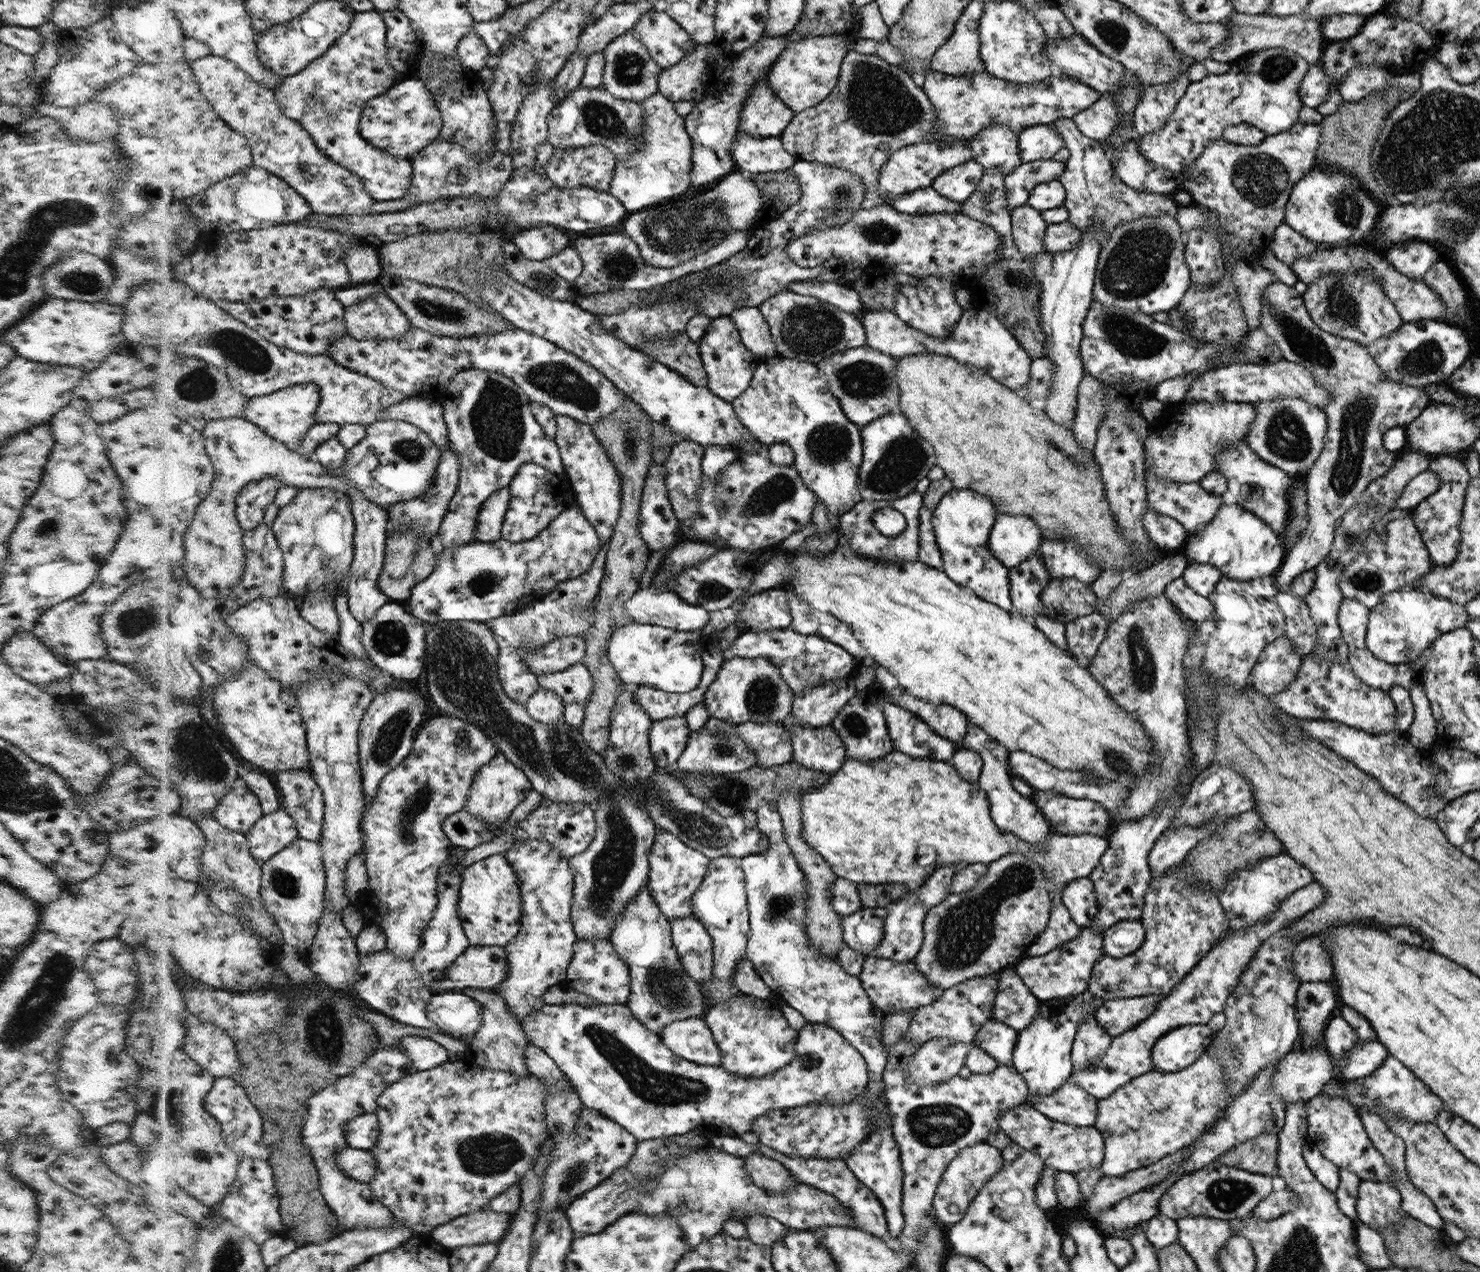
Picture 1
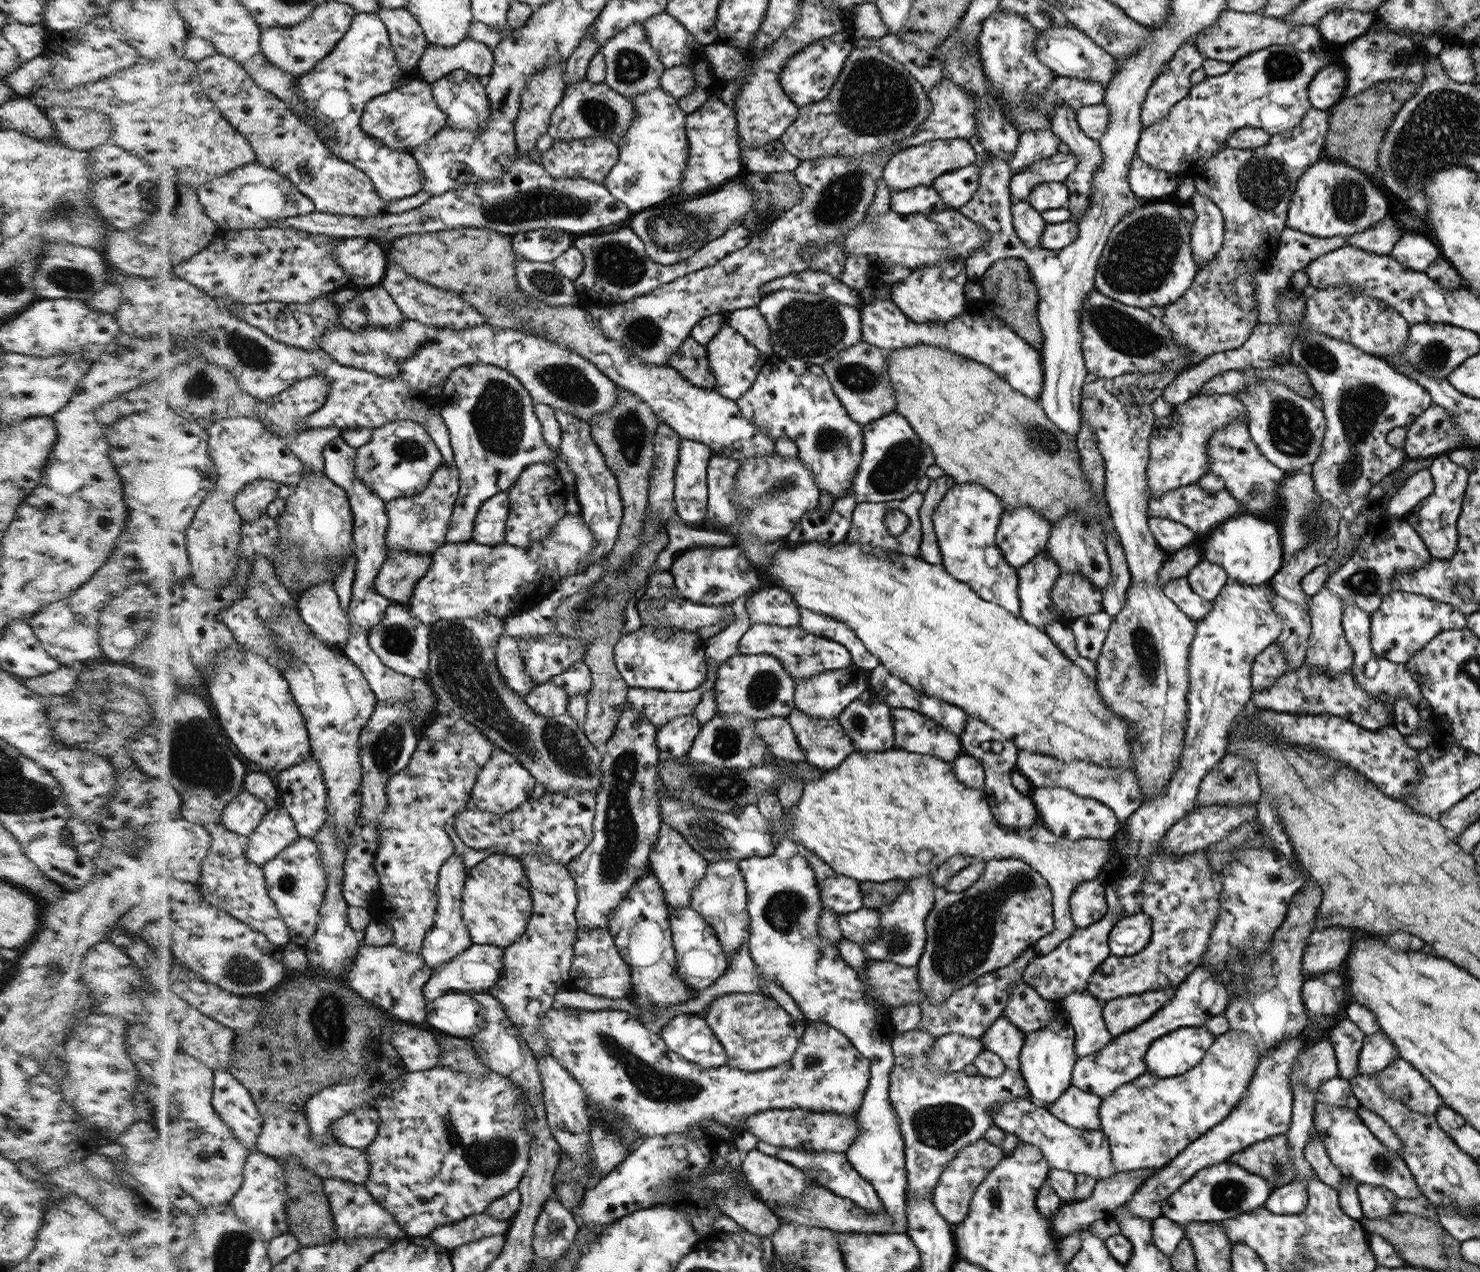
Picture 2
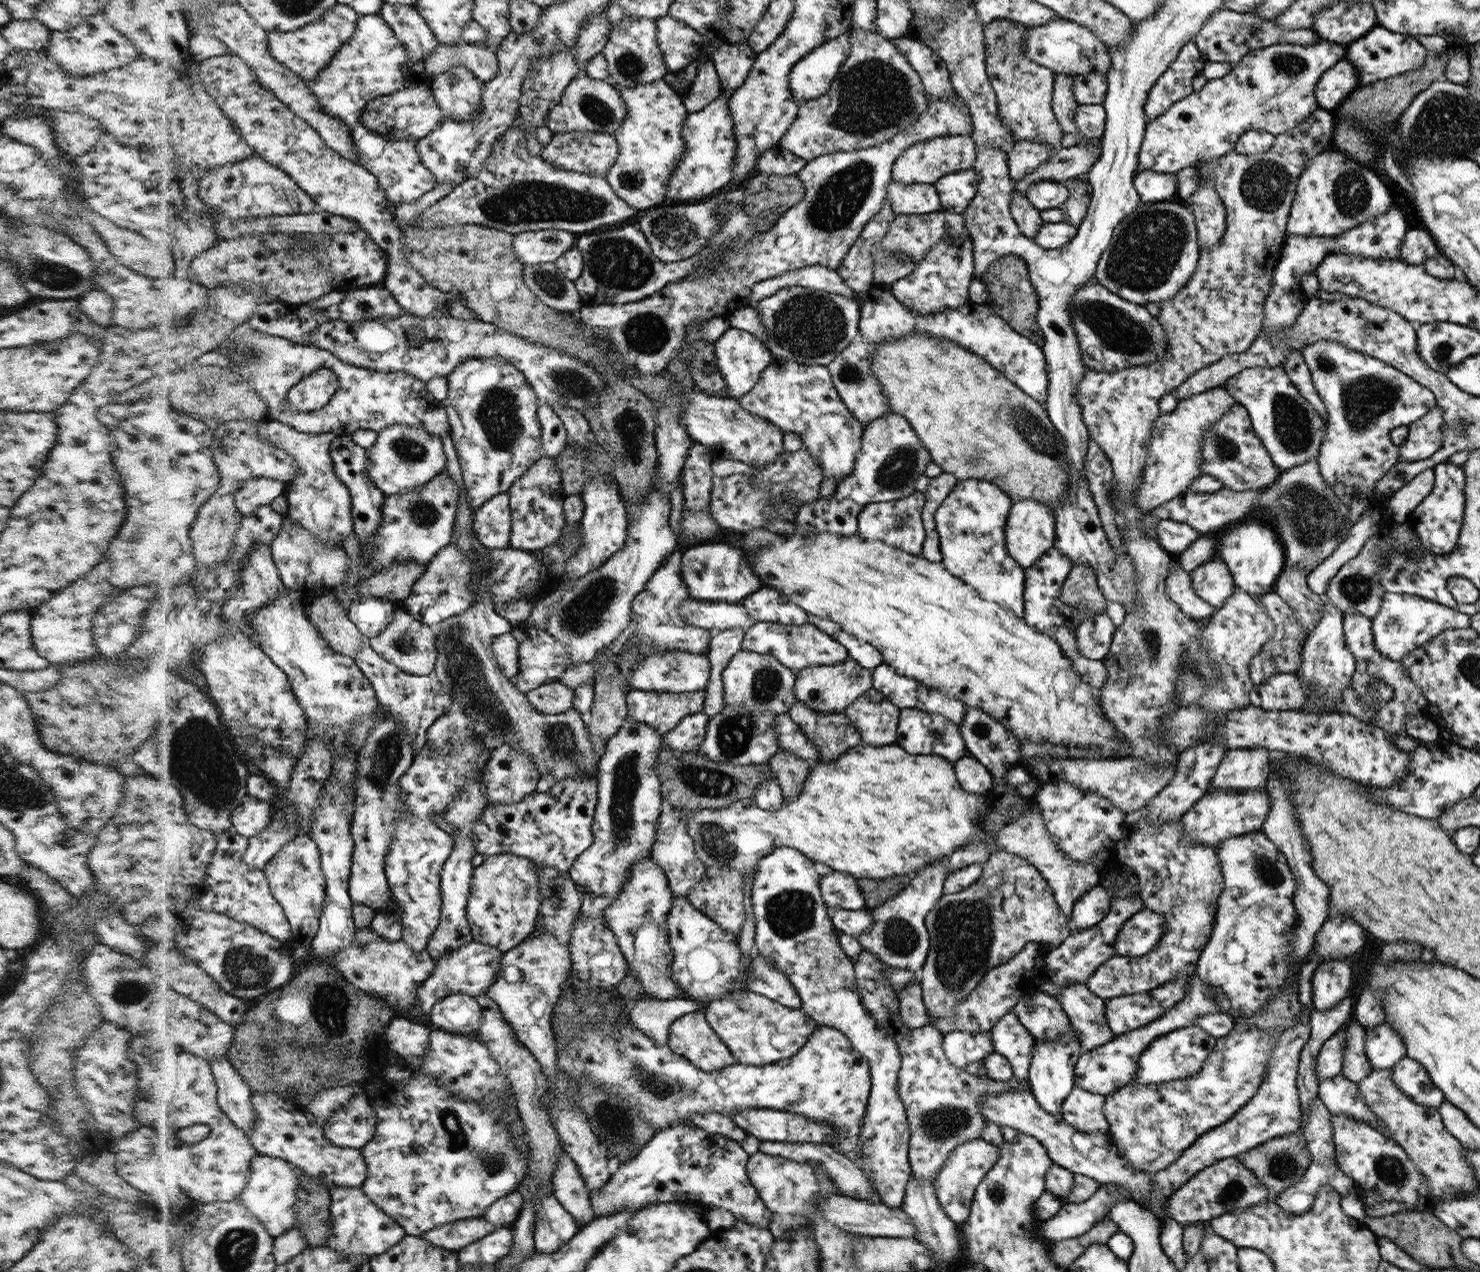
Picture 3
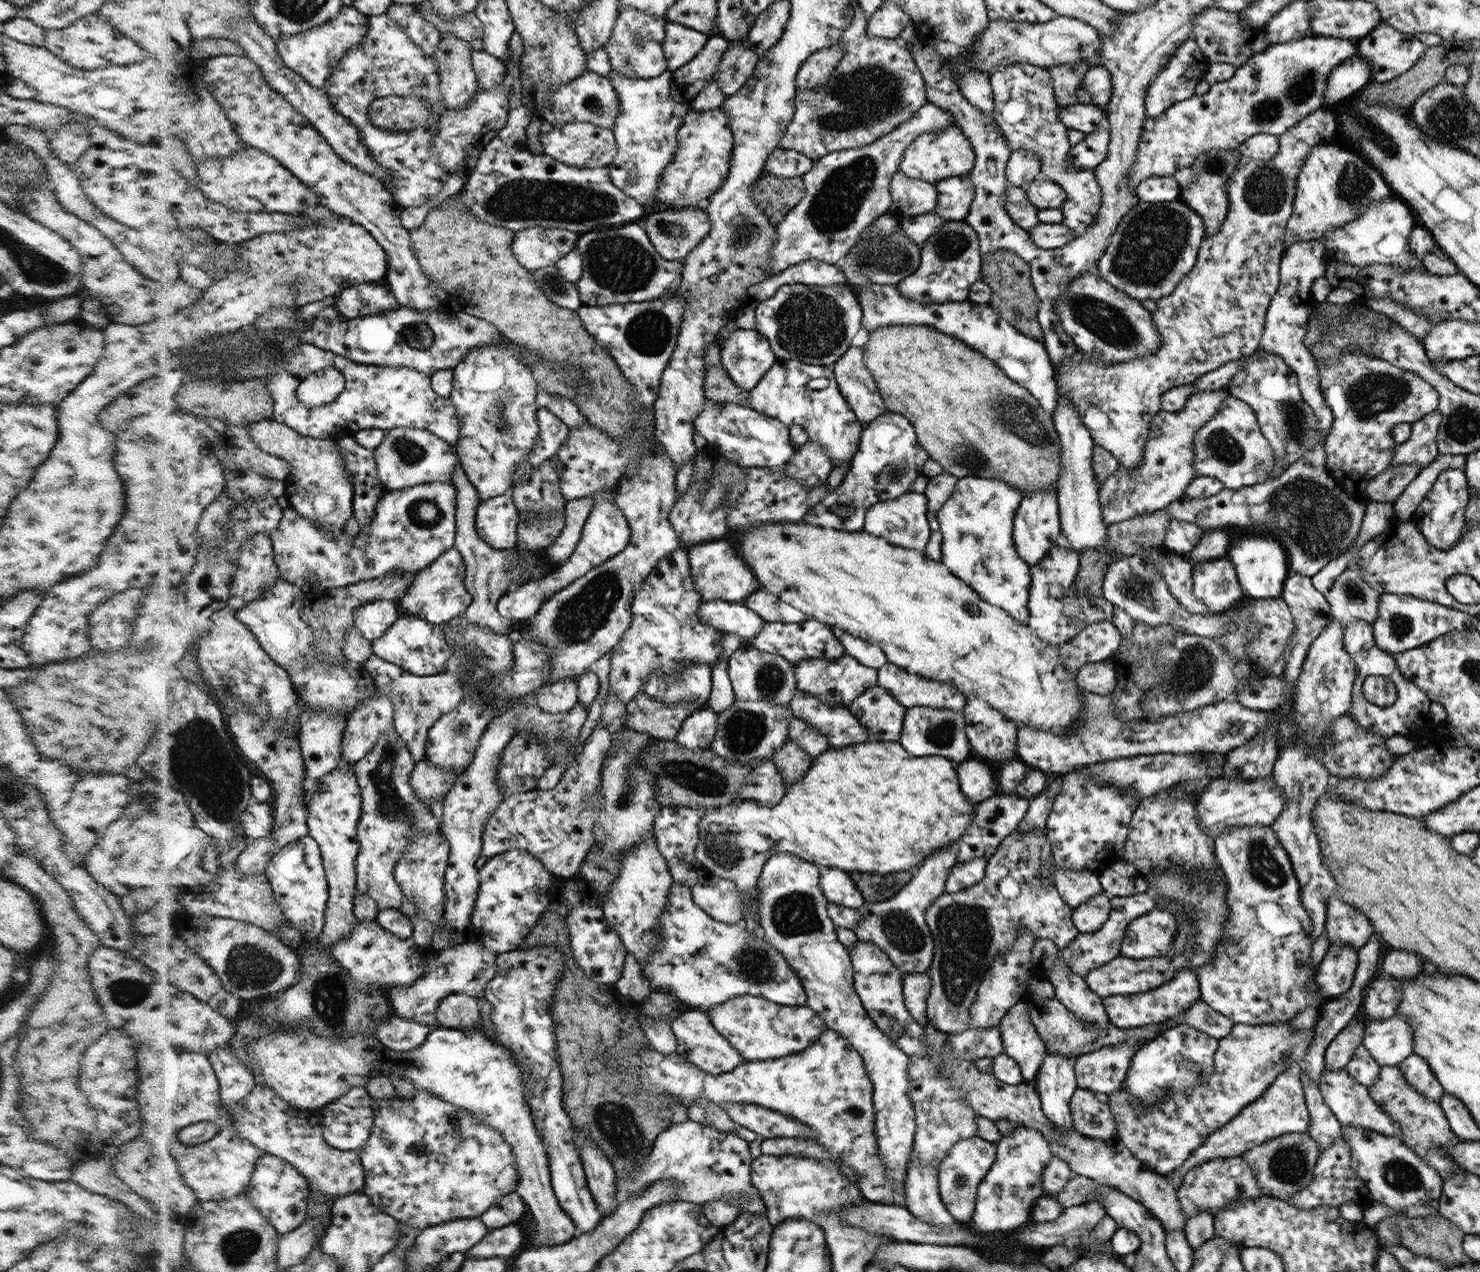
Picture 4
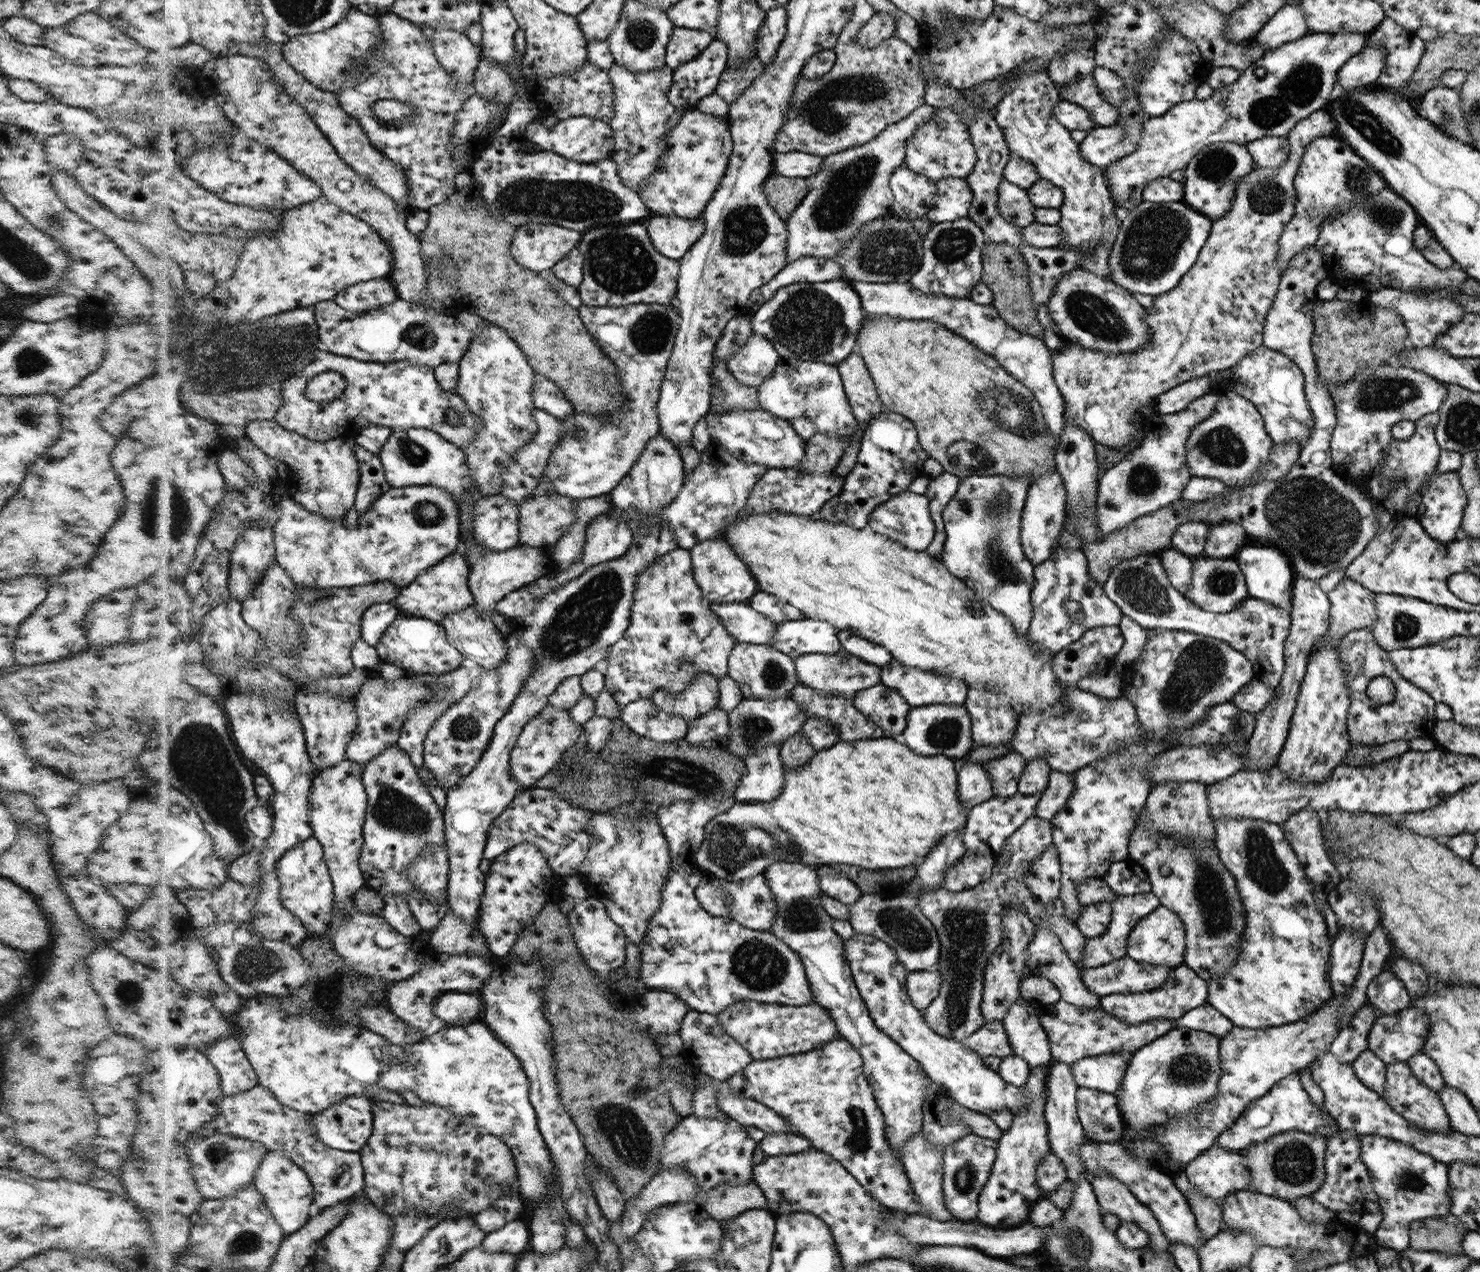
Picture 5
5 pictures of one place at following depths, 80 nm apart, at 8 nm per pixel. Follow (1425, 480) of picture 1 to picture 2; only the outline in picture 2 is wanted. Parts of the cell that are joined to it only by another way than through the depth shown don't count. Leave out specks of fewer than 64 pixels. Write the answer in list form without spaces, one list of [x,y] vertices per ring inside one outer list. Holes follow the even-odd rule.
[[[1429,469],[1419,470],[1407,478],[1388,502],[1386,516],[1404,518],[1434,490],[1434,479]]]

